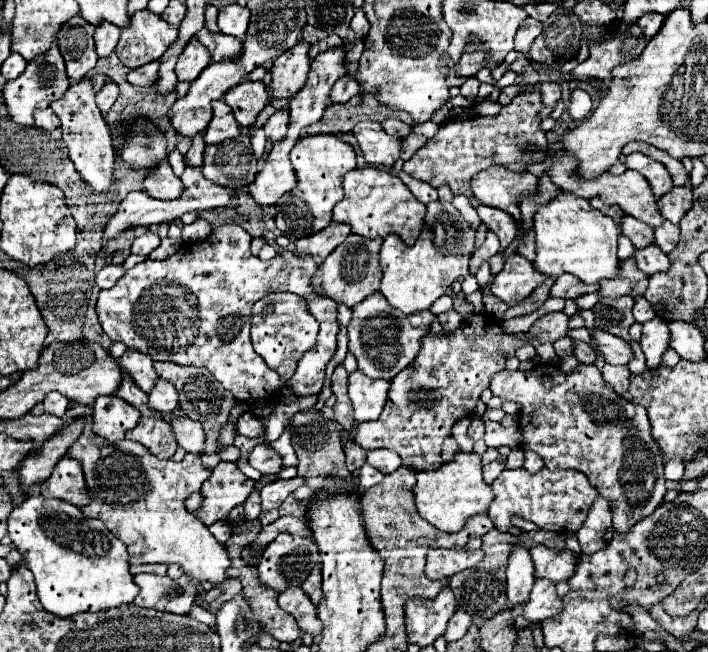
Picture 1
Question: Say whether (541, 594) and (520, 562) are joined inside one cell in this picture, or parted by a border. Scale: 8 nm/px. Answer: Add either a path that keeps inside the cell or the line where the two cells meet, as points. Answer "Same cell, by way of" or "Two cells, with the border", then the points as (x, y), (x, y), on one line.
Two cells, with the border (520, 608), (523, 604), (525, 604), (525, 602), (528, 602), (528, 597), (530, 596), (533, 586), (535, 585), (536, 579)

